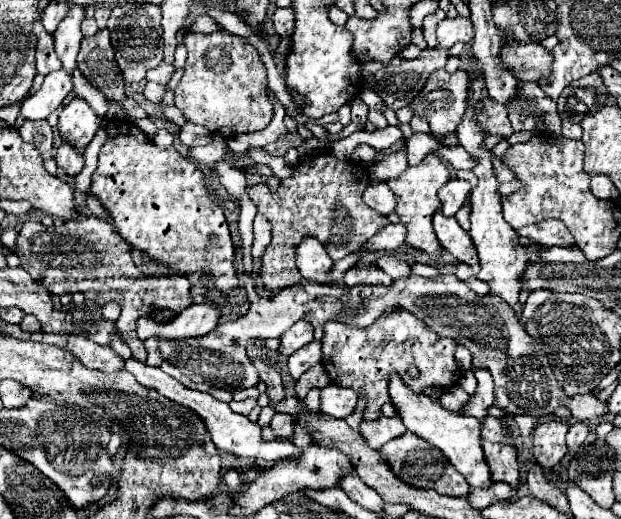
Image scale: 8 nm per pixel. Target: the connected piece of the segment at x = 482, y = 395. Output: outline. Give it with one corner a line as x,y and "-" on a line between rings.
472,369
472,371
478,381
478,389
470,397
470,401
466,405
466,413
476,417
482,423
482,419
488,415
488,409
494,405
494,385
492,385
490,373
486,373
482,369

